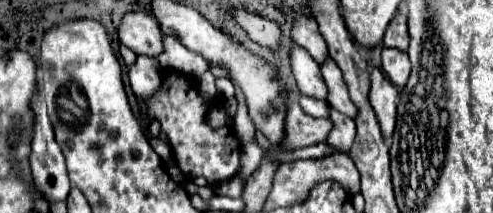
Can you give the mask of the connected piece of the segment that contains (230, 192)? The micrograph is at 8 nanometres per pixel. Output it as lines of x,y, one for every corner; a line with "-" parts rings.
236,177
234,181
230,181
230,183
222,183
222,187
212,187
214,189
214,193
216,195
228,195
228,197
240,197
240,193
242,193
242,187
244,187
244,183

